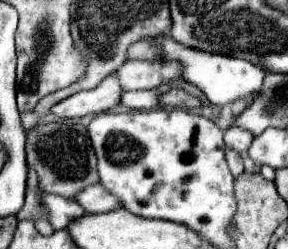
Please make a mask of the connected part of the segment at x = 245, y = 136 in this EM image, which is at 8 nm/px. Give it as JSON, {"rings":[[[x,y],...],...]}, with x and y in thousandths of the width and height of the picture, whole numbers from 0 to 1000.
{"rings":[[[795,510],[781,526],[781,582],[802,590],[802,598],[816,598],[816,606],[830,606],[830,614],[851,606],[851,598],[865,598],[872,566],[878,566],[872,526],[851,526],[837,510]]]}

